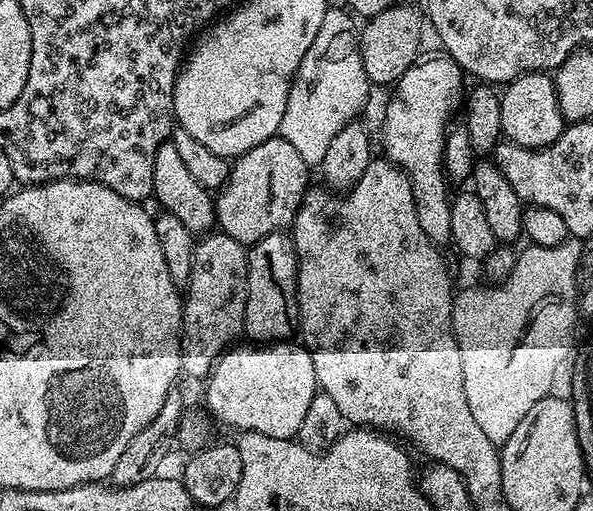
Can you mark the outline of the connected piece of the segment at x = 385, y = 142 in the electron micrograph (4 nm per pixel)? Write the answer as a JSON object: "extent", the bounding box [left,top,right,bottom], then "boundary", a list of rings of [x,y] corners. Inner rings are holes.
{"extent":[381,55,463,243],"boundary":[[[448,55],[419,59],[392,86],[389,102],[385,105],[385,118],[381,121],[381,145],[385,148],[384,156],[398,165],[407,175],[411,183],[411,191],[415,199],[415,207],[419,215],[419,227],[423,227],[425,234],[435,243],[448,242],[449,236],[449,206],[451,204],[450,186],[443,176],[443,154],[445,152],[445,135],[454,120],[453,112],[457,105],[462,104],[461,77],[463,71],[453,58]]]}

